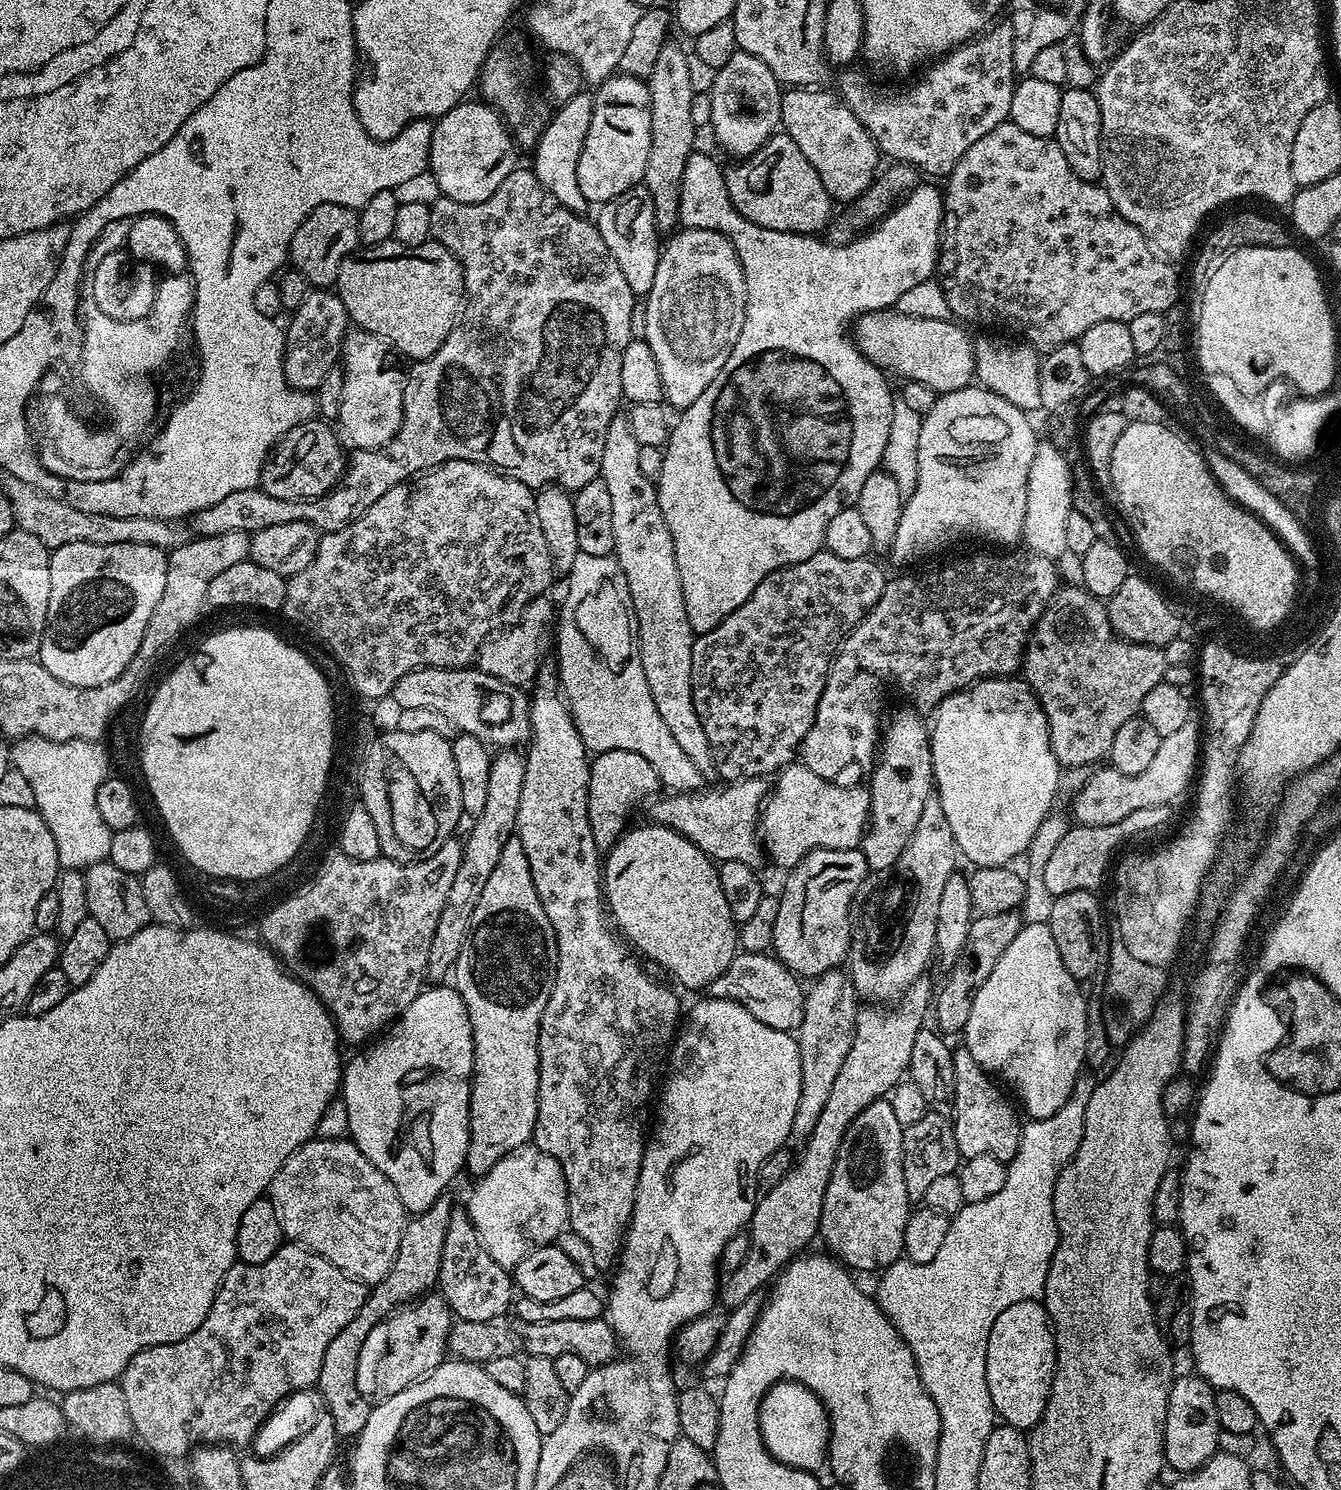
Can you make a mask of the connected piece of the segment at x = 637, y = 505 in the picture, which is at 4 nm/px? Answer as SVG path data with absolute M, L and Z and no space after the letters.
M617 414L610 422L610 430L606 430L606 447L602 449L602 466L599 474L599 479L606 482L610 493L610 511L614 518L614 555L618 564L622 566L622 574L626 574L626 586L630 586L630 598L634 602L634 614L638 622L642 674L646 674L646 686L650 686L650 698L654 698L654 707L658 710L662 722L666 722L672 737L678 741L678 746L690 757L690 762L694 762L704 781L712 782L717 779L717 775L710 741L706 738L706 730L702 730L702 718L698 718L698 710L694 710L692 693L694 633L690 626L690 618L686 614L686 598L682 594L682 578L678 574L674 538L670 538L670 526L666 526L666 518L662 518L656 485L650 478L646 478L646 474L642 474L640 459L638 459L639 449L640 443L638 438L634 438L634 430L630 428L627 415Z

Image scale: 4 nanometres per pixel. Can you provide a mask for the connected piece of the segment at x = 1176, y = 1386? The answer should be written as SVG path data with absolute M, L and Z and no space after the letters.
M1177 1375L1172 1381L1170 1398L1166 1402L1166 1422L1164 1423L1164 1463L1176 1474L1196 1471L1216 1455L1220 1446L1221 1426L1218 1422L1216 1405L1217 1389L1199 1376Z

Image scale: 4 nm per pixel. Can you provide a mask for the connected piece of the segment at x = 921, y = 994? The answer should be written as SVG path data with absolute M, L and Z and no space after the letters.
M921 978L914 981L914 983L911 984L908 989L906 989L903 996L901 996L899 1000L895 1001L894 1006L864 1006L868 1008L861 1007L859 1011L857 1011L856 1025L854 1026L854 1038L850 1042L850 1054L846 1054L846 1062L842 1062L842 1070L838 1070L838 1078L834 1082L834 1087L830 1089L830 1099L826 1101L826 1107L822 1110L821 1117L818 1118L818 1122L814 1124L814 1130L803 1141L804 1149L802 1149L801 1152L798 1152L792 1168L786 1174L786 1178L782 1178L782 1182L778 1182L778 1186L767 1189L767 1191L765 1191L763 1195L757 1199L756 1209L754 1210L752 1219L748 1221L748 1227L746 1229L746 1237L748 1236L748 1240L750 1243L752 1243L752 1245L750 1245L749 1248L745 1250L744 1261L742 1261L741 1264L733 1270L732 1277L730 1277L729 1280L725 1282L725 1284L723 1281L722 1287L718 1292L719 1303L721 1305L724 1303L726 1306L725 1309L731 1310L733 1308L737 1308L738 1306L742 1306L742 1302L746 1302L746 1298L750 1298L750 1294L760 1292L761 1289L763 1289L763 1284L771 1285L773 1281L775 1281L776 1277L779 1276L780 1273L783 1272L784 1269L787 1268L797 1256L801 1255L801 1253L807 1249L804 1247L806 1247L812 1239L814 1241L817 1239L818 1233L820 1231L820 1219L822 1218L822 1202L824 1201L824 1195L826 1194L826 1186L830 1182L830 1174L834 1170L834 1162L838 1158L838 1150L840 1149L842 1138L846 1134L846 1130L850 1126L850 1122L854 1122L854 1118L858 1118L858 1114L862 1114L862 1110L866 1110L866 1106L870 1106L870 1102L887 1097L889 1095L888 1091L890 1091L900 1079L905 1079L908 1067L910 1066L910 1050L914 1050L914 1038L918 1038L921 1028L925 1027L927 1020L924 1019L926 1019L927 1016L929 1019L930 1005L933 1003L933 1000L934 984L932 988L932 984L927 980L927 978Z

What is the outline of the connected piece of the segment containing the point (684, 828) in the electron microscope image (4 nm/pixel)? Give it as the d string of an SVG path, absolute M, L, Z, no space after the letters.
M751 776L749 780L733 780L731 783L727 785L728 789L724 788L712 788L716 786L708 786L705 787L703 790L699 792L674 792L669 791L667 794L660 794L655 797L647 805L648 812L650 815L651 823L653 824L664 824L668 828L672 828L678 834L682 834L688 840L692 840L698 846L698 850L702 850L707 856L712 857L713 861L716 862L723 862L725 860L733 860L734 862L746 862L746 866L750 866L751 868L759 869L761 867L760 863L765 863L766 860L766 852L765 849L762 847L762 840L761 837L758 835L758 825L761 823L762 820L762 805L765 803L766 797L769 795L770 788L761 777L759 776Z

